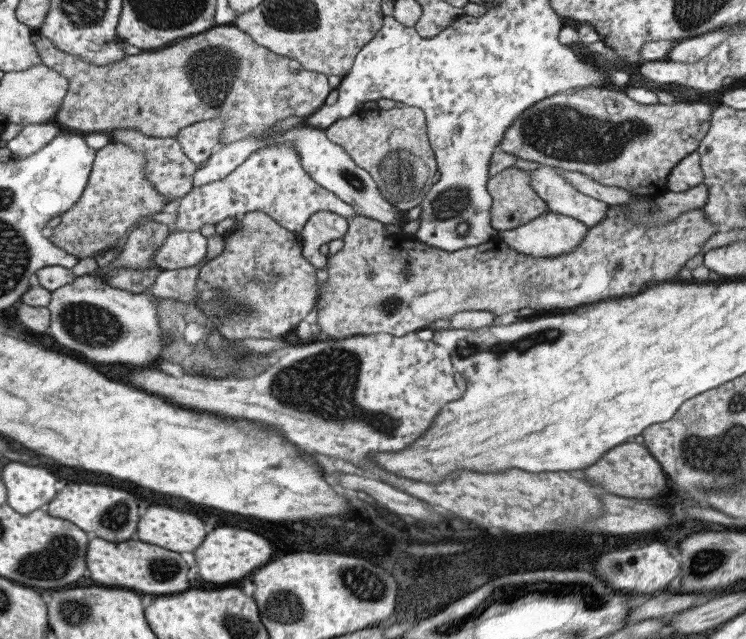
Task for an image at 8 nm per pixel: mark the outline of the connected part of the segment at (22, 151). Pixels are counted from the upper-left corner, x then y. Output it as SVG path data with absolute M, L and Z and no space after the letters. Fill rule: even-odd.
M52 120L24 125L14 138L6 142L5 147L16 157L31 156L61 132L66 130Z

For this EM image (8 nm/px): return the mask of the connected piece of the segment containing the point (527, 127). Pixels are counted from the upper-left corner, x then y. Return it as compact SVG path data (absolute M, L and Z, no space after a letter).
M585 87L582 89L571 90L569 92L563 91L557 94L553 94L536 102L533 106L526 108L510 124L507 128L503 138L499 141L497 149L501 149L507 154L515 155L516 158L522 158L523 160L530 160L531 162L537 162L547 167L554 167L558 169L568 170L571 172L580 172L585 176L590 176L593 180L596 180L599 184L605 186L616 186L629 192L634 192L639 196L649 196L651 200L655 197L661 196L666 193L666 178L669 171L684 157L691 154L698 147L699 141L703 138L703 135L707 132L711 114L711 106L707 104L685 104L685 102L675 102L671 105L664 105L662 103L639 105L634 100L631 100L625 92L621 89L613 87Z

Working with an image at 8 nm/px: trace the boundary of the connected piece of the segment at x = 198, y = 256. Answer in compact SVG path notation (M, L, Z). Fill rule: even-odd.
M173 231L159 245L151 260L161 271L187 269L203 263L206 254L206 238L199 231Z

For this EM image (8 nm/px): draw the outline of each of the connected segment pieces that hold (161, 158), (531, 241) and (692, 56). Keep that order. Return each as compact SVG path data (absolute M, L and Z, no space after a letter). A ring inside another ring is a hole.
M113 128L108 132L109 142L123 143L131 147L134 151L141 151L146 158L146 168L144 175L147 180L155 187L155 190L166 200L168 209L170 202L176 198L183 197L192 186L192 174L197 165L193 164L181 150L177 139L174 138L152 138L152 136L144 136L142 132L136 128Z
M547 211L517 228L499 231L497 236L517 254L531 256L531 258L553 258L553 256L567 254L573 248L577 248L583 236L587 234L587 229L587 226L570 216Z
M715 30L693 38L679 40L668 52L667 60L693 64L707 56L724 38L729 36L727 30Z

